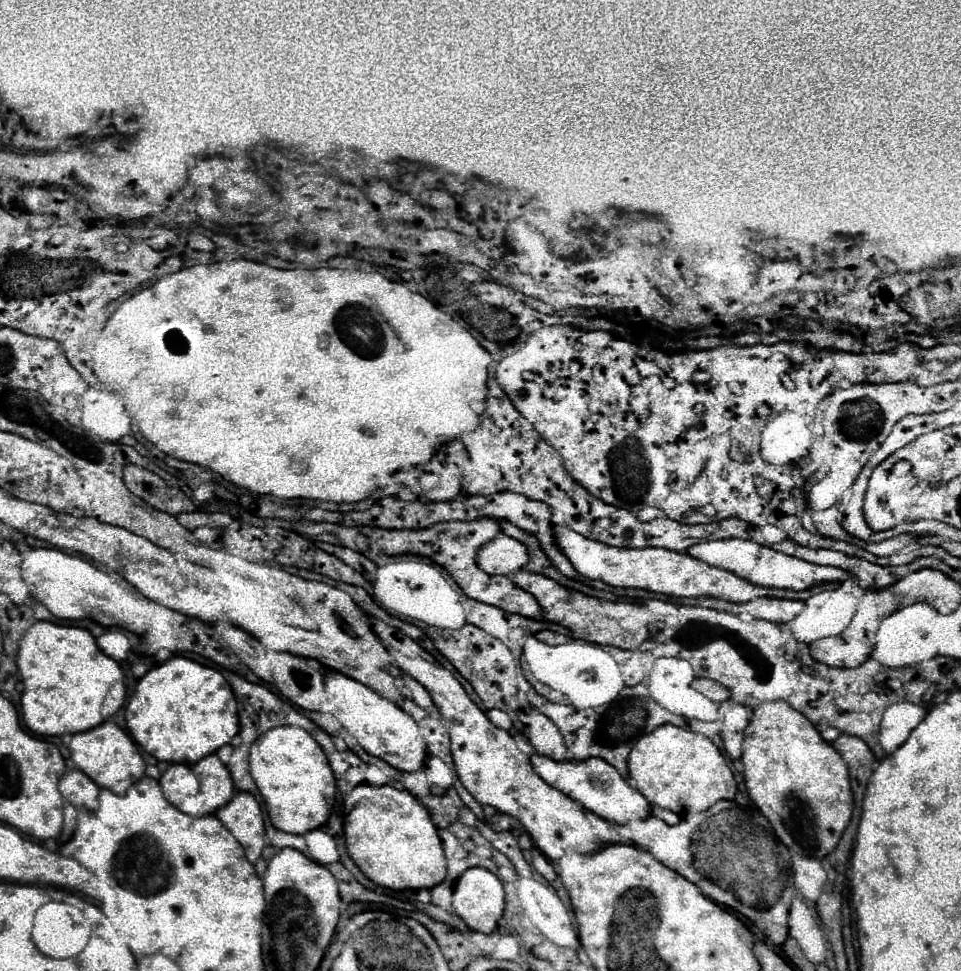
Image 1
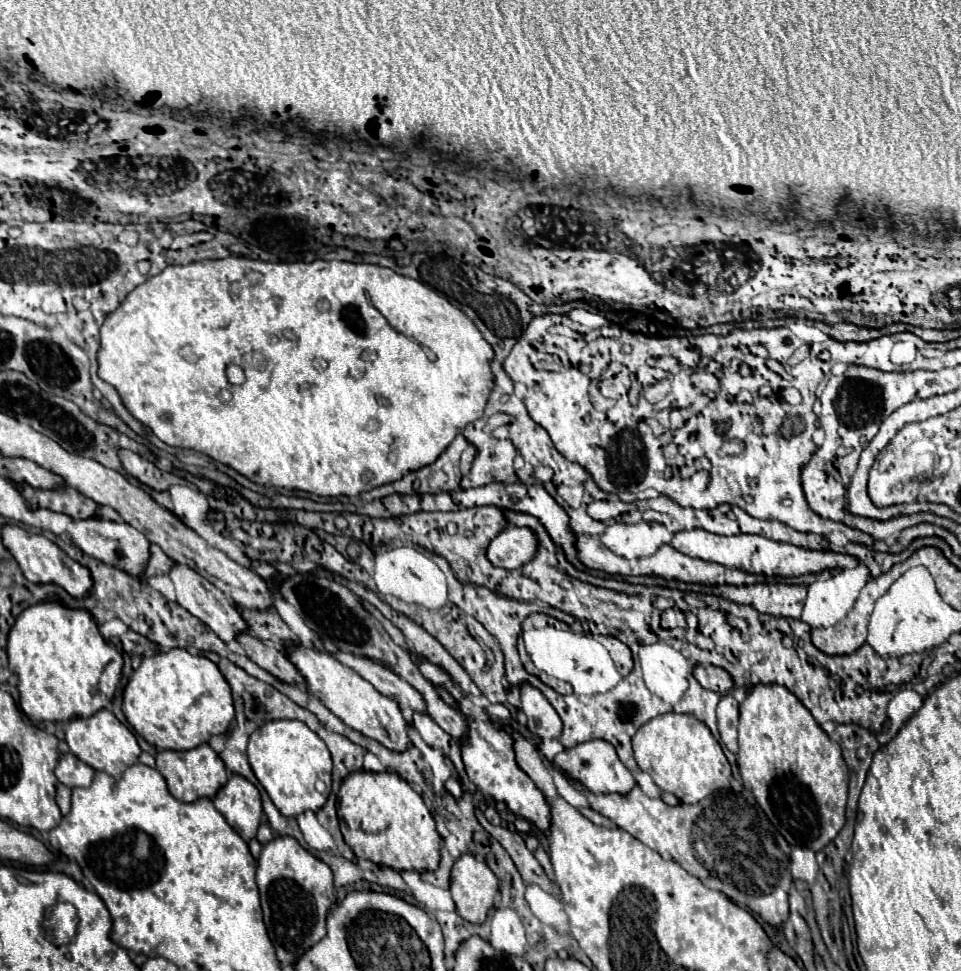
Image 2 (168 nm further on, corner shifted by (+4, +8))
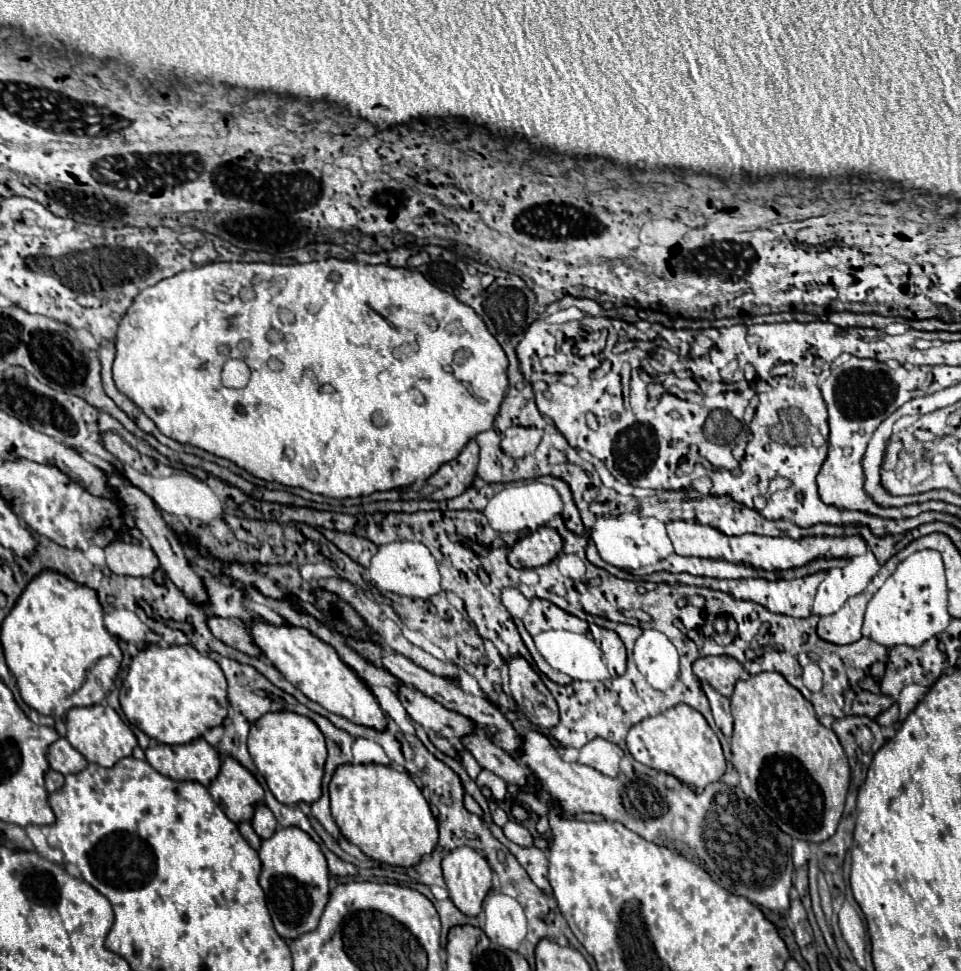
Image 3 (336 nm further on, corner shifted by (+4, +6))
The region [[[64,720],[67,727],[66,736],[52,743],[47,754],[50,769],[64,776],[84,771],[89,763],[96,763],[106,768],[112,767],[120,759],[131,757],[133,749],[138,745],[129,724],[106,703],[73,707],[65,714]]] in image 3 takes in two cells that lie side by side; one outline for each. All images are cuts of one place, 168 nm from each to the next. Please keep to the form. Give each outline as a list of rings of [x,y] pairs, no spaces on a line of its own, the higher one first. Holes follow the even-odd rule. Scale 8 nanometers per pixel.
[[[106,703],[94,706],[73,707],[65,714],[67,739],[89,763],[96,763],[101,767],[112,767],[120,759],[131,757],[133,749],[138,745],[137,738],[132,728],[113,707]]]
[[[65,738],[58,739],[50,745],[47,758],[50,769],[64,776],[76,775],[89,765],[89,761],[86,761],[85,757]]]

